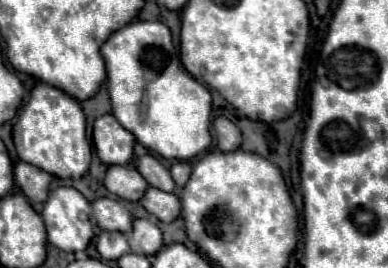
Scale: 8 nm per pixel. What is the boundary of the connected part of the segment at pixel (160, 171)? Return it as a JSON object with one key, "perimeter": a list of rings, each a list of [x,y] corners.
{"perimeter":[[[142,155],[136,161],[138,171],[142,171],[142,177],[148,181],[148,185],[158,187],[162,191],[174,191],[174,181],[170,177],[170,171],[154,157],[154,155]]]}

